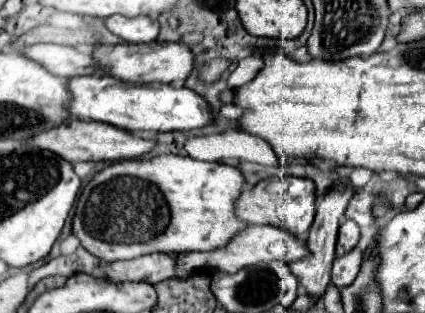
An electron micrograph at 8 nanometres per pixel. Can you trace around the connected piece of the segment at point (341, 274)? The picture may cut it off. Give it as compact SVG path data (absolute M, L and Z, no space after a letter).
M354 248L352 252L348 252L348 256L336 258L334 268L331 270L331 281L338 288L352 284L358 270L360 270L360 260L362 260L362 250L360 248Z

